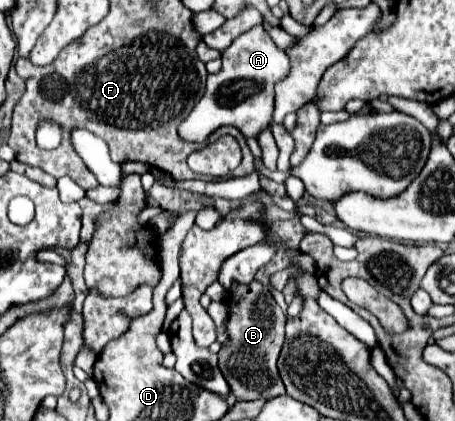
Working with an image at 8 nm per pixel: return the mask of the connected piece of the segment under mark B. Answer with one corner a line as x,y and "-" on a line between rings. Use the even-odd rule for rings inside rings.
252,281
250,285
234,285
224,301
230,307
230,321
228,321
230,343
220,349
218,359
220,359
220,371
230,385
230,391
238,401
254,401
260,397
272,399
284,395
284,383
276,367
284,343
284,325
286,325
284,311
278,307
268,287
260,285
258,281
-
250,375
252,375
252,387
250,387

